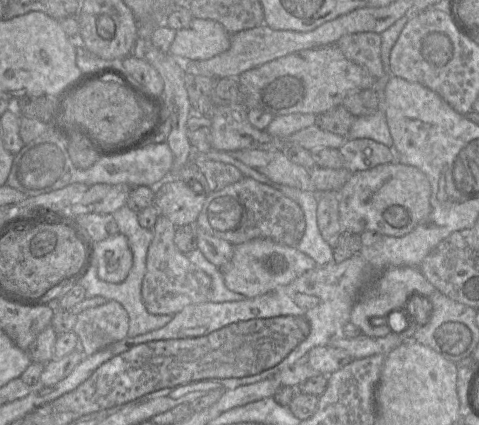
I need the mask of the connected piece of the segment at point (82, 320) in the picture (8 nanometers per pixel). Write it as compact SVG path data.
M117 301L83 310L77 315L73 332L82 344L85 357L127 337L129 316Z

